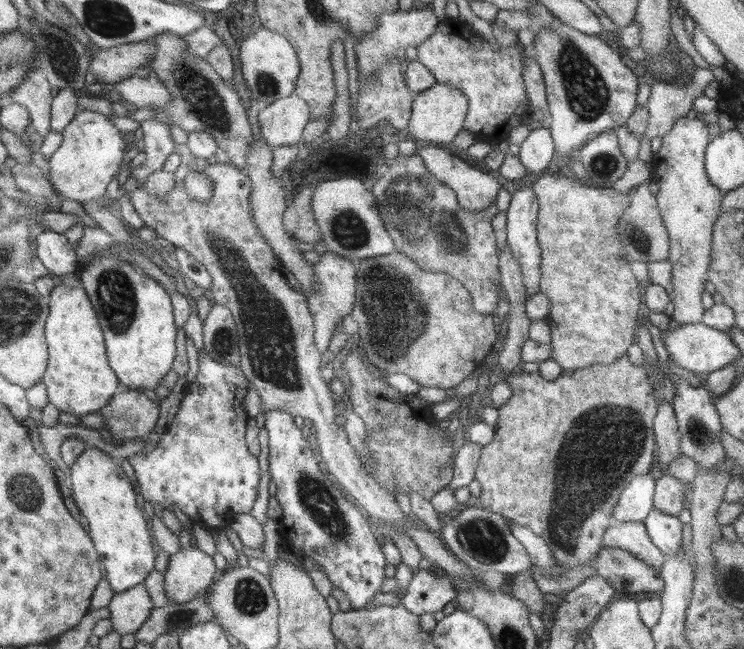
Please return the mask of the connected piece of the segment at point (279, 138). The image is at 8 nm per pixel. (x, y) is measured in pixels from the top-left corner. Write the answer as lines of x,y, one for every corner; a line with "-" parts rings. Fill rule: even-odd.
296,94
277,99
259,111
264,140
272,147
296,145
302,140
304,126
310,120
308,104

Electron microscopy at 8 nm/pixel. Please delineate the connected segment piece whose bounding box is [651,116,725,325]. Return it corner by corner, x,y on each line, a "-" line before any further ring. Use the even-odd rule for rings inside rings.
700,116
695,119
682,117
671,125
670,132
662,137
662,145
654,156
661,160
662,167
651,170
654,180
659,184
657,205
660,216
664,221
664,226
669,238
669,257
668,262
672,263
672,284
674,287
672,302
675,304
674,312
670,316
671,320
685,324
701,322
705,308
702,304
702,293
706,290
705,282
708,281
708,269
711,263
711,239
713,226
720,214
720,204
724,192
716,188
710,182
705,169
705,150
709,143
708,122

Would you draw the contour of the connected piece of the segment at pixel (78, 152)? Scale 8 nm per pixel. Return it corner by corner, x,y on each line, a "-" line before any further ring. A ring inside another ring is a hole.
60,89
58,94
54,96
51,105
51,130
60,132
63,136
63,141
60,147
49,158
51,184
54,184
53,189
62,194
65,198
76,200
76,202
84,203
90,201
98,201
105,196
106,186
110,184
110,180
118,171
125,165
124,153
130,146
128,139
122,138
122,133
110,122
108,117
101,113
92,110
78,110
76,91
72,89

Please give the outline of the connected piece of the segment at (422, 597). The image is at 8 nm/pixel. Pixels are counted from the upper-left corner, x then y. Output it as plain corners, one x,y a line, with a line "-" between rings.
424,565
418,573
413,574
409,587
400,593
399,604
416,616
425,612
434,614
440,612
448,602
454,602
460,589
446,571

